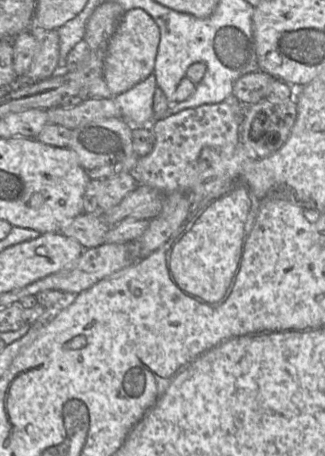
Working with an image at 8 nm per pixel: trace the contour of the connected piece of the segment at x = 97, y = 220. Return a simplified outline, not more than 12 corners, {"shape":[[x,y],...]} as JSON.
{"shape":[[82,213],[60,232],[88,249],[103,244],[109,228]]}

